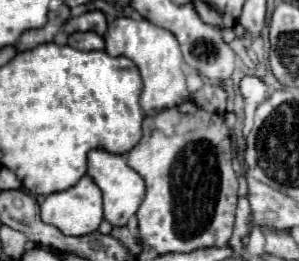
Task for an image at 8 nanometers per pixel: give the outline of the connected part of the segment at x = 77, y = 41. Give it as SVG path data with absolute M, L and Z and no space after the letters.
M76 32L68 36L68 44L76 50L102 50L104 38L96 32Z

